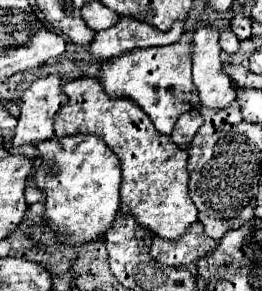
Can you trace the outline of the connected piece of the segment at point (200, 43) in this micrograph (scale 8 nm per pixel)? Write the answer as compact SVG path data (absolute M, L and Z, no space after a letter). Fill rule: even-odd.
M212 25L198 27L192 37L194 85L200 91L200 105L228 107L234 101L234 87L222 73L218 29Z

